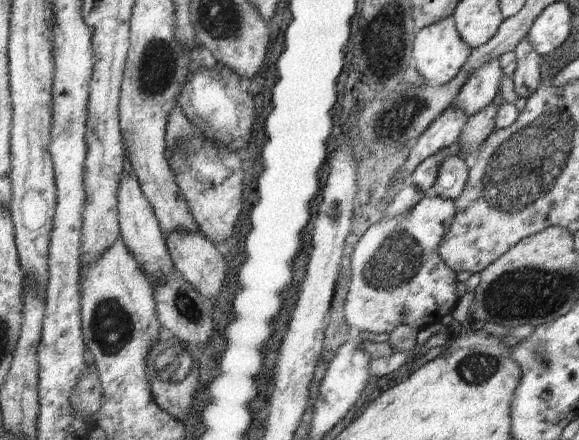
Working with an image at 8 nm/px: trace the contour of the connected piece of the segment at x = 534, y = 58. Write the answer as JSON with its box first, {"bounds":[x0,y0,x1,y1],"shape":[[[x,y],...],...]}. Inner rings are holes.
{"bounds":[511,34,542,100],"shape":[[[527,34],[515,44],[512,53],[516,60],[515,70],[511,75],[513,90],[517,98],[526,100],[528,96],[531,96],[531,92],[535,92],[540,86],[539,64],[542,57],[535,54],[535,50],[529,46]]]}

